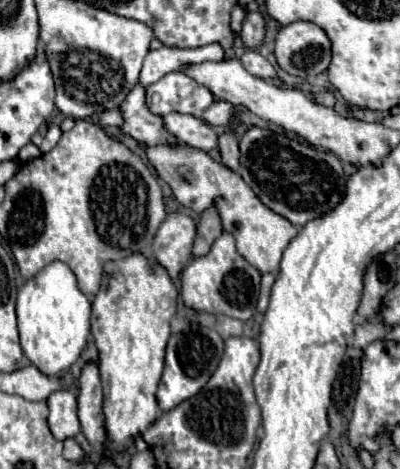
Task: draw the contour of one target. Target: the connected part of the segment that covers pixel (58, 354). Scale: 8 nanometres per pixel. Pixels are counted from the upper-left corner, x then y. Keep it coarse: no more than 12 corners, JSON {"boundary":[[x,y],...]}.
{"boundary":[[64,262],[18,290],[22,352],[56,376],[80,358],[90,300]]}

